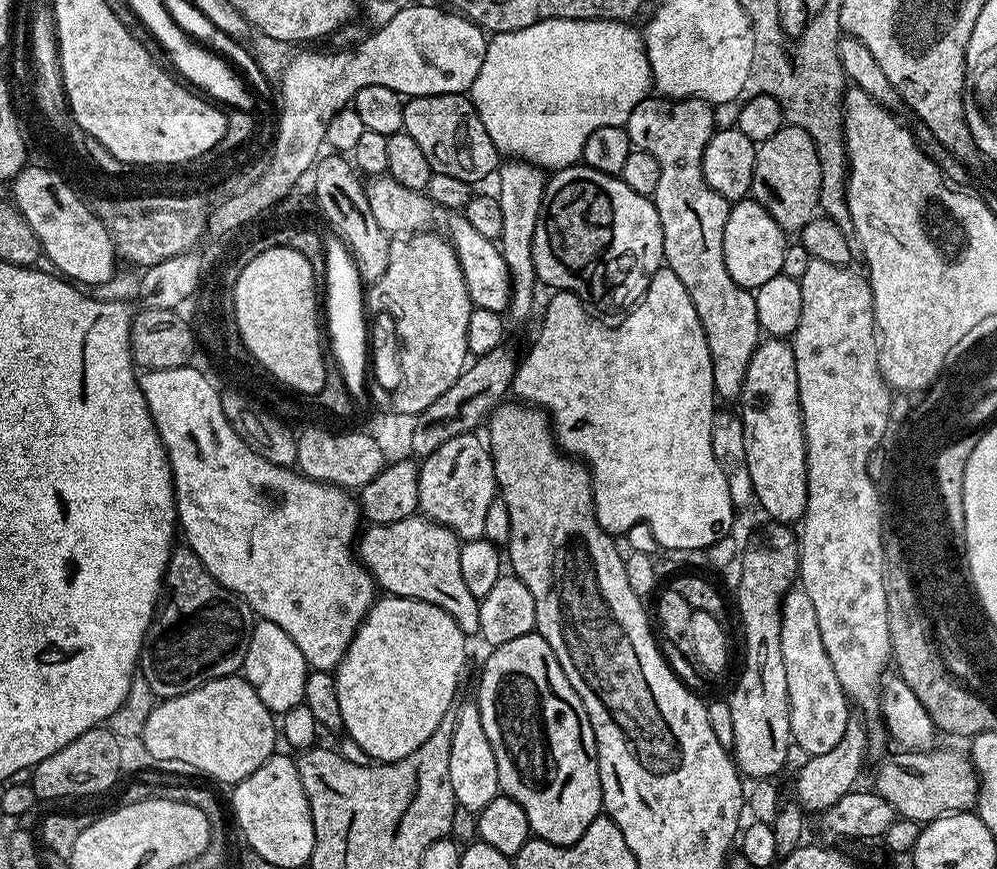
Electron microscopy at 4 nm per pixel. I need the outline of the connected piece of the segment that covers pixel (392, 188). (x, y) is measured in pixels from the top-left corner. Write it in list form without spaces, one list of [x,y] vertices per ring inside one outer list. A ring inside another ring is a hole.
[[[387,174],[373,177],[367,183],[365,192],[367,201],[370,202],[370,210],[384,232],[392,236],[406,236],[433,231],[445,236],[451,242],[462,266],[463,278],[473,305],[501,314],[507,311],[512,298],[512,283],[506,260],[502,258],[499,245],[493,240],[483,238],[482,234],[466,221],[461,211],[438,206],[425,193],[412,191]]]

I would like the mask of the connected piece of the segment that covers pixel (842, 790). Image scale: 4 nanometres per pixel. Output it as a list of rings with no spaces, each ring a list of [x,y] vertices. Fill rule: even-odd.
[[[849,711],[846,730],[842,734],[838,746],[826,750],[826,754],[808,756],[805,759],[805,764],[801,766],[800,773],[796,776],[797,798],[795,797],[795,799],[801,809],[819,814],[830,806],[834,806],[834,802],[838,802],[838,798],[842,798],[857,787],[856,779],[859,778],[860,771],[864,768],[864,755],[868,752],[868,728],[864,725],[864,719],[866,716],[863,711]]]

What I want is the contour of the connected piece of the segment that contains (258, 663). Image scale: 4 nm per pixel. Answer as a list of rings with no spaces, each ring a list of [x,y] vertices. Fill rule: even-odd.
[[[257,619],[252,626],[250,646],[246,650],[242,675],[254,686],[258,698],[273,714],[283,714],[294,706],[304,702],[306,678],[310,669],[302,650],[294,646],[294,638],[282,630],[282,626],[274,626],[274,622]]]

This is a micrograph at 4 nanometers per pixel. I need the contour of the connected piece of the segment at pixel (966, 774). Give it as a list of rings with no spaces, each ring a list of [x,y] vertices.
[[[948,748],[935,750],[900,750],[897,756],[884,760],[876,772],[874,791],[896,812],[897,817],[916,820],[921,826],[952,812],[975,809],[980,781],[971,759]]]

